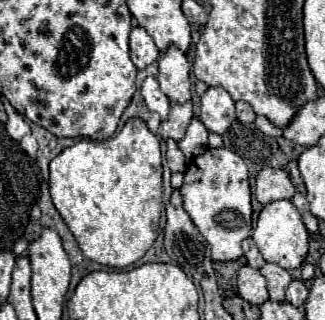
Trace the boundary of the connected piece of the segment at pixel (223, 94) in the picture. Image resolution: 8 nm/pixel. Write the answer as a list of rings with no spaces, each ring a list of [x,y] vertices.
[[[208,88],[202,94],[202,102],[200,102],[200,120],[202,124],[216,134],[224,134],[230,124],[234,122],[236,114],[234,114],[234,100],[230,98],[230,94],[220,88]]]

